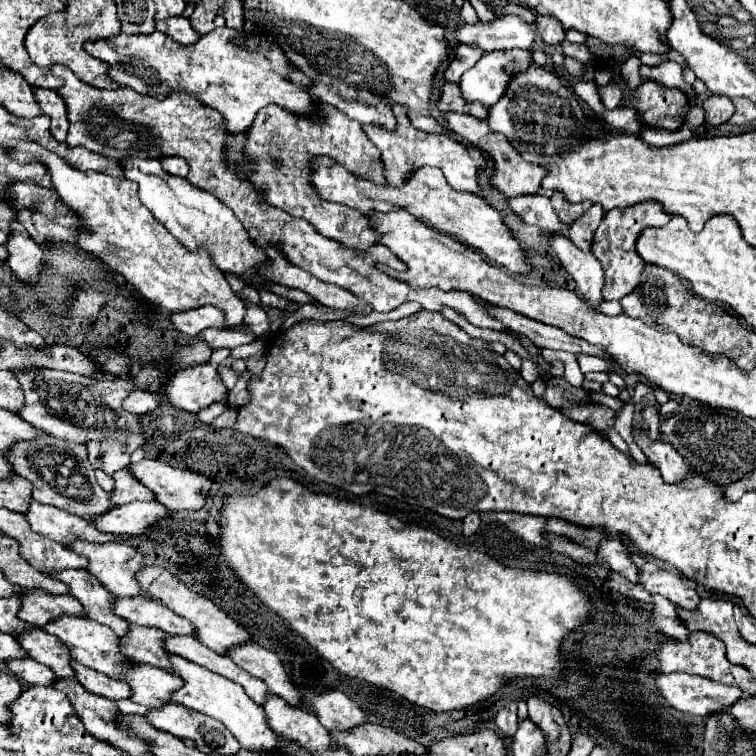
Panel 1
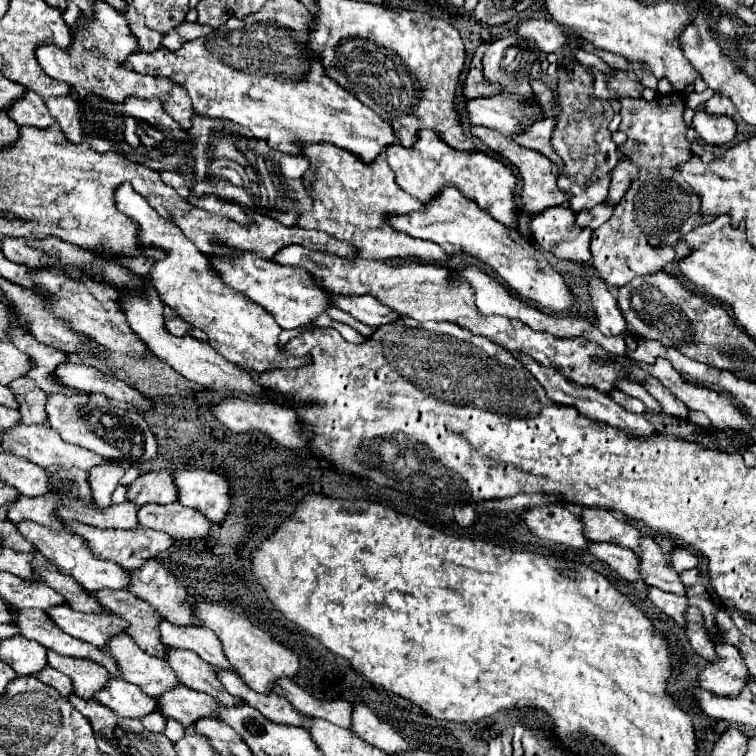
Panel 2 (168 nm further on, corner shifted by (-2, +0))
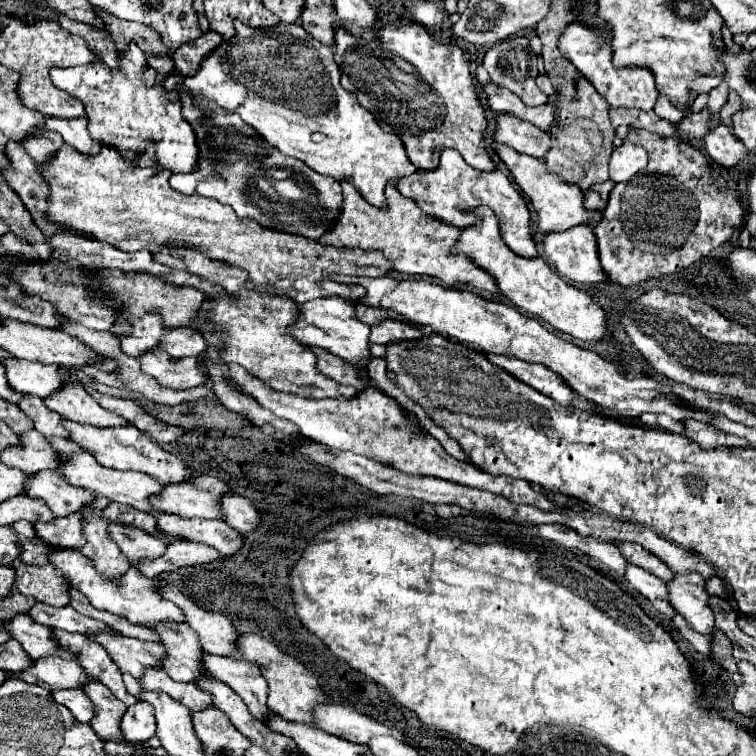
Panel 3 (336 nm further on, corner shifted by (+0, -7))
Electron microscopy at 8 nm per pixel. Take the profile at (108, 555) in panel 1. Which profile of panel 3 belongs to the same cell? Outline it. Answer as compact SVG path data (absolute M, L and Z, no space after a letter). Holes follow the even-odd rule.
M162 586L160 594L180 606L186 624L198 634L198 642L206 652L240 660L240 654L236 654L236 630L226 616L196 606L176 586Z

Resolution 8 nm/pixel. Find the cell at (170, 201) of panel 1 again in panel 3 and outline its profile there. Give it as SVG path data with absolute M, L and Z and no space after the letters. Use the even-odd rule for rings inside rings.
M332 294L332 296L324 296L324 298L316 298L316 300L300 304L300 318L292 326L288 326L288 334L292 334L298 342L304 342L304 346L322 346L330 350L332 354L340 356L342 360L358 366L362 370L360 376L368 380L366 366L370 356L370 350L368 350L370 326L356 318L354 300Z

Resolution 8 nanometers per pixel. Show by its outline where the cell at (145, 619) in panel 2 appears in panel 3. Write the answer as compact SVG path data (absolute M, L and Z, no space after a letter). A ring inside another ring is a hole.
M160 622L160 626L148 626L160 634L160 644L166 648L166 656L160 660L162 670L180 682L192 682L200 668L200 644L192 630L186 624L176 622Z

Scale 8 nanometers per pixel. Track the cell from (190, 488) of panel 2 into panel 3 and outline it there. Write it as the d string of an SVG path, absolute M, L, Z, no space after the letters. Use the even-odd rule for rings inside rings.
M226 492L220 498L218 506L224 516L224 522L228 526L236 528L240 534L246 534L258 526L258 512L248 498L244 498L236 492Z

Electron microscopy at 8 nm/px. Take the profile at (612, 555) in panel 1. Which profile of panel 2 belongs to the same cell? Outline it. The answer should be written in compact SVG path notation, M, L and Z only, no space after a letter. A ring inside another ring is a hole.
M642 537L642 549L644 555L640 557L640 571L646 585L676 595L686 595L686 587L680 579L680 573L670 567L670 555L664 553L652 537Z

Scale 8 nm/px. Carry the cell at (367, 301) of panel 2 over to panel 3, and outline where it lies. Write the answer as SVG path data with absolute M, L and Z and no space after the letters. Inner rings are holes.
M386 318L380 324L370 326L370 342L376 342L376 344L390 344L396 340L414 340L414 338L422 338L422 334L424 332L420 328L402 320L392 320L392 318Z

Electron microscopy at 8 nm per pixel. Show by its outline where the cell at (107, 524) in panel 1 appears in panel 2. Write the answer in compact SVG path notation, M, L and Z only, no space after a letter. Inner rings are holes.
M182 503L144 505L138 511L138 523L140 527L174 535L174 539L204 539L212 529L212 521L206 515Z

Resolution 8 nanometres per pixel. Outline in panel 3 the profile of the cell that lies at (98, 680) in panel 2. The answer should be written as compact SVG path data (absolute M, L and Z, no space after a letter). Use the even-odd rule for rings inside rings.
M88 682L88 686L82 686L84 694L94 704L94 718L90 726L102 740L124 740L120 734L120 718L126 710L126 706L112 696L112 692L100 684L100 682Z

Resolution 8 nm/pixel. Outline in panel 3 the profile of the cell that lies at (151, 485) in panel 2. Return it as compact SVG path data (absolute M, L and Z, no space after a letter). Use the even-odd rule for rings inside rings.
M196 476L188 482L164 484L164 490L152 498L152 506L184 518L222 518L216 502L226 490L228 486L214 476Z

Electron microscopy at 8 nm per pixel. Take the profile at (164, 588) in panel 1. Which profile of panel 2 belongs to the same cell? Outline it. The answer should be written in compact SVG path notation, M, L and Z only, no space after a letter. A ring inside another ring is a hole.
M194 603L196 605L196 613L198 617L204 621L206 627L210 627L224 651L226 657L230 659L230 665L238 671L238 675L242 679L246 679L246 683L258 691L258 693L274 693L274 685L278 683L278 679L294 679L300 673L300 659L296 653L292 653L290 649L286 649L284 645L280 645L278 641L274 641L266 631L262 631L260 627L252 625L244 615L228 611L220 605L210 605L210 603Z

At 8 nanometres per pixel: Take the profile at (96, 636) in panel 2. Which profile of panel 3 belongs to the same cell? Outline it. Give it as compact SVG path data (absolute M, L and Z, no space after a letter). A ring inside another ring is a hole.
M100 630L100 634L84 634L92 642L100 642L112 662L122 670L130 672L134 678L142 676L146 666L158 666L164 656L164 648L158 642L140 642L138 638L128 638L116 630Z

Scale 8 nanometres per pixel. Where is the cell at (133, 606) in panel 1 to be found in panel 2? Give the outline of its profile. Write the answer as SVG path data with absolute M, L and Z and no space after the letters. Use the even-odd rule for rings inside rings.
M170 621L160 623L162 643L166 643L170 649L188 649L194 651L198 657L202 657L206 663L216 667L218 671L234 671L234 667L228 663L222 643L208 627L174 627Z

